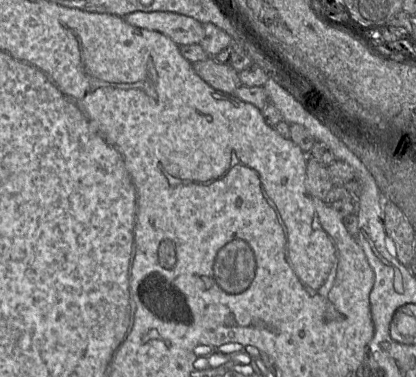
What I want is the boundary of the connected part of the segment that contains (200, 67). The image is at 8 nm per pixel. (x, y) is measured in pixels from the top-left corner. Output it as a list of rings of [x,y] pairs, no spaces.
[[[214,58],[193,63],[196,74],[219,92],[233,94],[241,85],[239,73],[231,66],[218,63]]]

